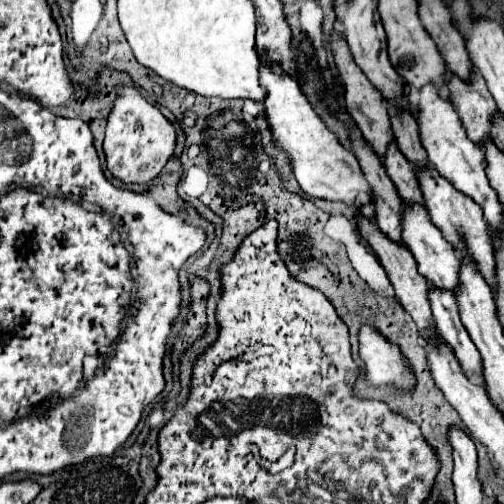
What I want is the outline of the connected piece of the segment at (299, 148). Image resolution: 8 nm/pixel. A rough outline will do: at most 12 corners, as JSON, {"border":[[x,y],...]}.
{"border":[[259,53],[273,145],[311,197],[369,203],[355,155]]}

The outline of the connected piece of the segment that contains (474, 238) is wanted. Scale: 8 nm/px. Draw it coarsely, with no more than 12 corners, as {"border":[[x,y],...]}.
{"border":[[431,165],[415,167],[423,205],[455,249],[463,233],[485,281],[495,261],[483,211]]}

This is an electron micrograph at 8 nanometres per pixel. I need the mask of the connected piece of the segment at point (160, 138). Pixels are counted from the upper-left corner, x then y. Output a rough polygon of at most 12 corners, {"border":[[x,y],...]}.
{"border":[[117,85],[103,151],[125,183],[173,157],[177,131],[135,85]]}

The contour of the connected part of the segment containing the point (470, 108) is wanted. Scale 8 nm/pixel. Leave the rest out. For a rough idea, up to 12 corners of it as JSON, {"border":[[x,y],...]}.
{"border":[[475,69],[467,81],[447,73],[447,97],[473,143],[489,137],[497,111]]}

